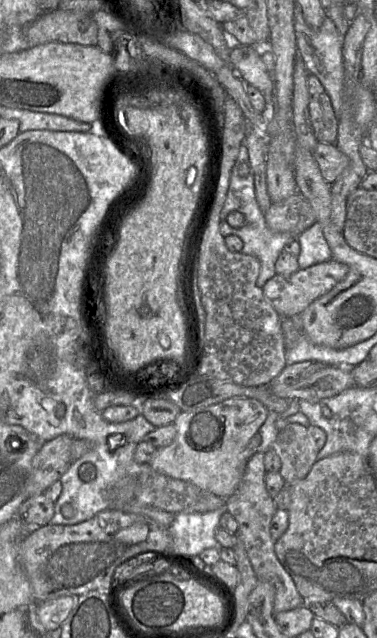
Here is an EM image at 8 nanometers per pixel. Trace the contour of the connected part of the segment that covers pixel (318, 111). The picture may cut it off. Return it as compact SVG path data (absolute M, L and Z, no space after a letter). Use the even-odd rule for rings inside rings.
M309 74L307 78L309 93L309 118L314 135L319 143L335 144L337 140L338 116L331 99L319 79Z

